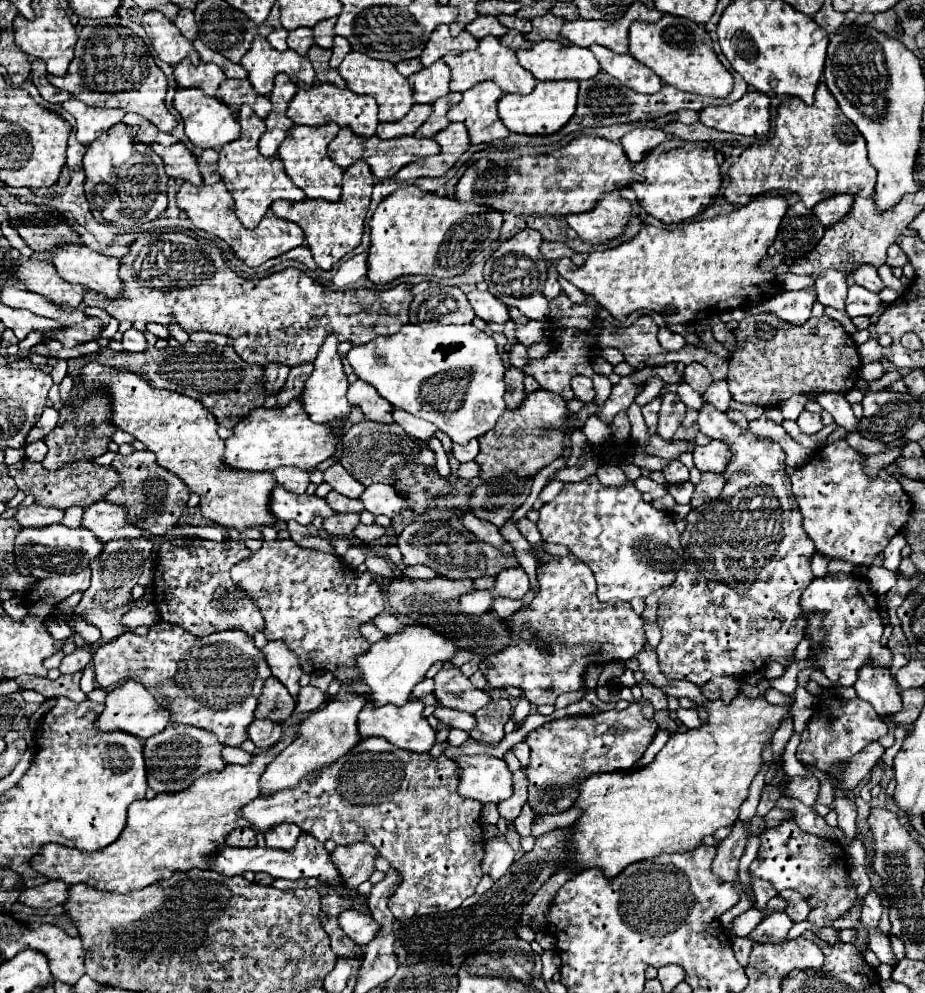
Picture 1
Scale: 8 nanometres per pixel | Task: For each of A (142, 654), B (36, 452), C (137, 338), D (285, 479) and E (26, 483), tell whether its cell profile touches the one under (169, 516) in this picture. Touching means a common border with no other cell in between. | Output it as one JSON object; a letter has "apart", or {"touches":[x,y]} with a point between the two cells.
{"A":"apart","B":"apart","C":"apart","D":"apart","E":{"touches":[119,480]}}

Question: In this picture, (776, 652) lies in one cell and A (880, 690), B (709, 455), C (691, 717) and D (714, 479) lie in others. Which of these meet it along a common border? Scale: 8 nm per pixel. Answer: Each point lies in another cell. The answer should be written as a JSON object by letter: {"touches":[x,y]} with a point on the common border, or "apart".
{"A":"apart","B":{"touches":[728,449]},"C":"apart","D":{"touches":[716,496]}}

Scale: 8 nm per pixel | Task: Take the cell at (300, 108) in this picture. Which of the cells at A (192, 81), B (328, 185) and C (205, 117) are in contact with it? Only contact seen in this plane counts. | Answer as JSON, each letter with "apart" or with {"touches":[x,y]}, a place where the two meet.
{"A":"apart","B":{"touches":[319,125]},"C":"apart"}

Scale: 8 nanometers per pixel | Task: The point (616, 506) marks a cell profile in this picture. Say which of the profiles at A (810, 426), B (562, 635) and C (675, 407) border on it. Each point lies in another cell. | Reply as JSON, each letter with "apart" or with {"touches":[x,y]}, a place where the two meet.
{"A":"apart","B":{"touches":[595,582]},"C":"apart"}

